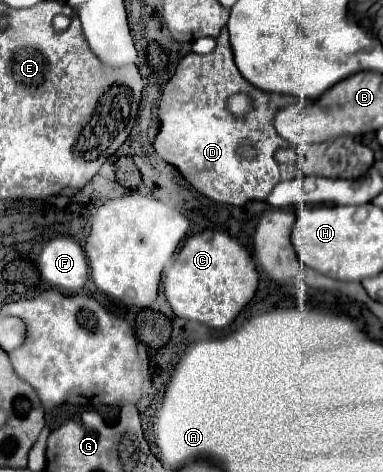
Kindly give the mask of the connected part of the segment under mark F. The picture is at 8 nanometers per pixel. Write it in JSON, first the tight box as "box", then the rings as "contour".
{"box":[35,236,89,294],"contour":[[[55,236],[43,244],[35,260],[43,286],[53,286],[63,294],[77,294],[83,290],[89,266],[83,248],[71,236]]]}

